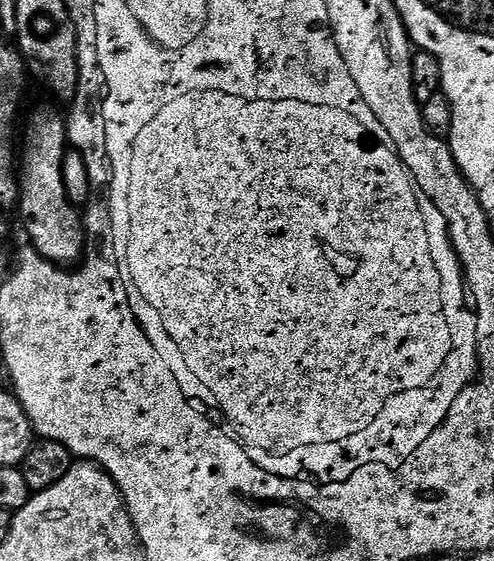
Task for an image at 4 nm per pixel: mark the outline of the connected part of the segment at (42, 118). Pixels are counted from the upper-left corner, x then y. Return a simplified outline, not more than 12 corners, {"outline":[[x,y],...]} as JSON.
{"outline":[[36,110],[22,134],[18,211],[31,249],[57,266],[85,253],[62,184],[68,127]]}

